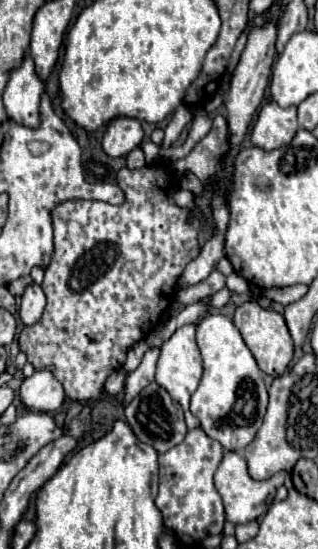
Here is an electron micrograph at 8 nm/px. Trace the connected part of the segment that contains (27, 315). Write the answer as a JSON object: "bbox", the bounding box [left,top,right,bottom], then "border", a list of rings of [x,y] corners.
{"bbox":[19,283,45,325],"border":[[[31,283],[25,287],[19,303],[19,317],[25,325],[33,325],[39,321],[45,309],[45,295],[37,283]]]}

